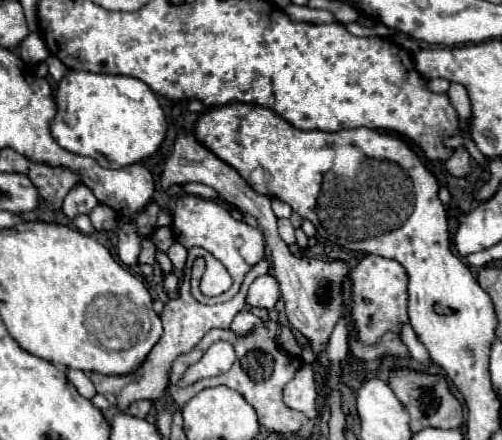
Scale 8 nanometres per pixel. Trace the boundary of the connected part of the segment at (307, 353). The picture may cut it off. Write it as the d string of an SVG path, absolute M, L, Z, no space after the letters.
M294 332L294 336L296 336L296 342L298 342L298 346L302 348L302 358L308 362L308 364L312 364L316 358L318 358L318 354L312 350L312 346L310 346L310 340L306 340L302 334L298 334L298 332Z

